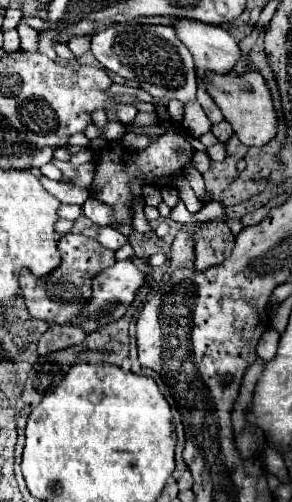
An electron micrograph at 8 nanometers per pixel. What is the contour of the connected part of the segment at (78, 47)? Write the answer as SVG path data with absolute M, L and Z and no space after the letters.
M72 37L68 41L68 47L76 57L80 57L82 53L86 53L90 49L90 37Z

